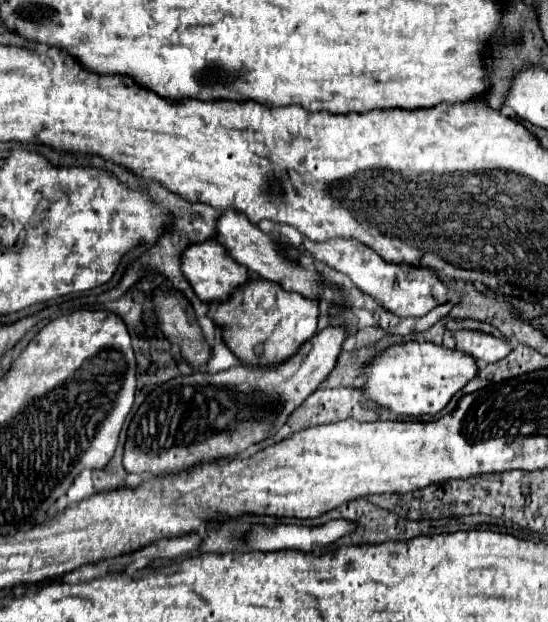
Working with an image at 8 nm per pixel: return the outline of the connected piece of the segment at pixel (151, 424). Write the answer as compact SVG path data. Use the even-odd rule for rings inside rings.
M328 326L318 332L310 342L306 342L288 362L274 368L242 368L234 366L218 374L194 372L190 376L176 376L156 390L152 390L128 426L128 436L124 444L124 470L128 474L150 472L154 476L166 472L178 472L190 468L198 462L208 462L224 456L236 456L248 446L258 444L274 436L288 420L288 416L320 386L328 372L336 366L346 332L342 328Z

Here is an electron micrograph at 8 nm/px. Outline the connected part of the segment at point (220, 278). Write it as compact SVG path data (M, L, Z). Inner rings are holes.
M206 240L202 244L186 248L182 254L182 272L190 282L190 286L194 288L196 296L204 302L226 302L236 292L236 288L240 288L250 280L248 268L238 264L216 240Z

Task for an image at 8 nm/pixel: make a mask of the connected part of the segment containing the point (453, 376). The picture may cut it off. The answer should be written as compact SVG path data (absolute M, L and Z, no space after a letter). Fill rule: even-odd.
M406 342L388 348L366 366L368 382L364 386L364 394L376 404L386 406L398 414L436 414L476 374L476 360L462 350L448 350L430 342Z

